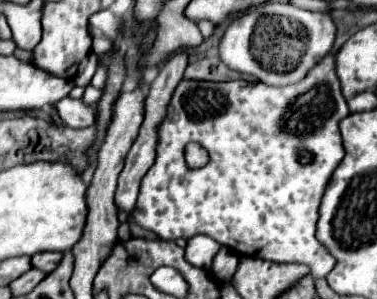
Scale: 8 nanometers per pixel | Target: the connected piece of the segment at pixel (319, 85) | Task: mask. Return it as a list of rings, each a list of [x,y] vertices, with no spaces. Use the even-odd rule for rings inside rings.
[[[335,52],[327,54],[323,62],[319,62],[297,86],[277,88],[245,80],[181,80],[169,106],[169,118],[165,118],[165,126],[161,126],[157,160],[141,182],[141,194],[137,198],[133,218],[163,240],[205,234],[239,256],[307,264],[315,278],[325,278],[335,268],[337,260],[315,238],[315,226],[329,178],[345,154],[339,122],[347,114],[349,106],[335,72]],[[189,142],[201,144],[211,154],[203,168],[187,168],[185,146]]]

